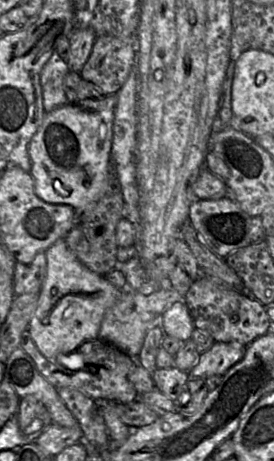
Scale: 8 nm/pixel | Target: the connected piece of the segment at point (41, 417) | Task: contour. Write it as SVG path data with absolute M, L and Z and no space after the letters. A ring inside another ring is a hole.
M32 395L20 400L16 416L20 431L31 440L36 440L53 424L51 415L44 404Z

